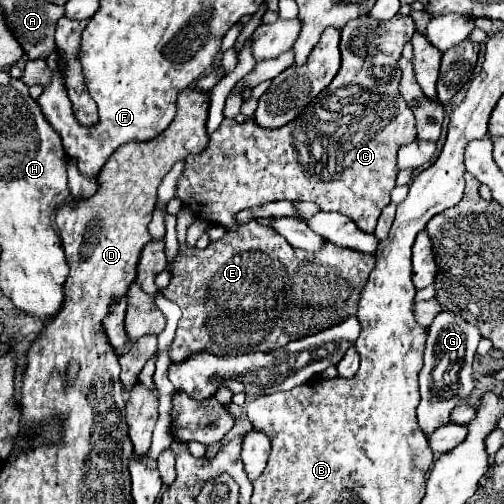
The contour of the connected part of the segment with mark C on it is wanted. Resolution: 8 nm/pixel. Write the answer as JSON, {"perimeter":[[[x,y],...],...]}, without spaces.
{"perimeter":[[[358,17],[354,21],[350,21],[344,29],[342,29],[342,41],[340,41],[340,51],[342,51],[342,67],[338,71],[338,75],[332,79],[332,83],[294,119],[290,121],[288,125],[284,127],[278,127],[278,129],[262,129],[260,125],[254,125],[254,119],[246,119],[244,123],[236,123],[234,119],[224,119],[222,125],[212,133],[210,137],[210,143],[208,147],[198,153],[198,155],[190,155],[186,157],[186,169],[182,173],[182,177],[178,179],[178,189],[176,189],[176,197],[182,199],[184,205],[190,205],[192,213],[196,217],[202,217],[202,219],[208,219],[210,223],[220,223],[228,229],[236,229],[234,225],[234,215],[238,211],[244,211],[248,207],[254,207],[254,205],[262,205],[262,203],[268,203],[268,201],[278,201],[278,199],[286,199],[286,201],[314,201],[318,203],[318,207],[322,211],[338,211],[346,217],[350,217],[364,233],[374,233],[374,227],[376,227],[376,221],[378,221],[378,215],[380,211],[390,203],[390,191],[394,189],[394,181],[396,181],[396,151],[400,145],[406,145],[406,143],[412,143],[416,139],[416,127],[414,127],[414,115],[410,113],[410,107],[406,105],[404,99],[400,99],[398,95],[398,57],[402,53],[402,47],[412,39],[416,27],[414,27],[414,21],[410,17],[392,17],[390,21],[374,21],[372,17]]]}

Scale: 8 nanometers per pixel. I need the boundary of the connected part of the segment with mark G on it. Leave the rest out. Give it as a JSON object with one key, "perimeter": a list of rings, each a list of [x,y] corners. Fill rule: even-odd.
{"perimeter":[[[440,311],[434,321],[426,327],[426,347],[424,347],[424,367],[420,371],[420,405],[418,423],[426,435],[448,423],[450,411],[470,395],[474,389],[472,363],[476,357],[480,331],[460,319],[450,311]]]}

